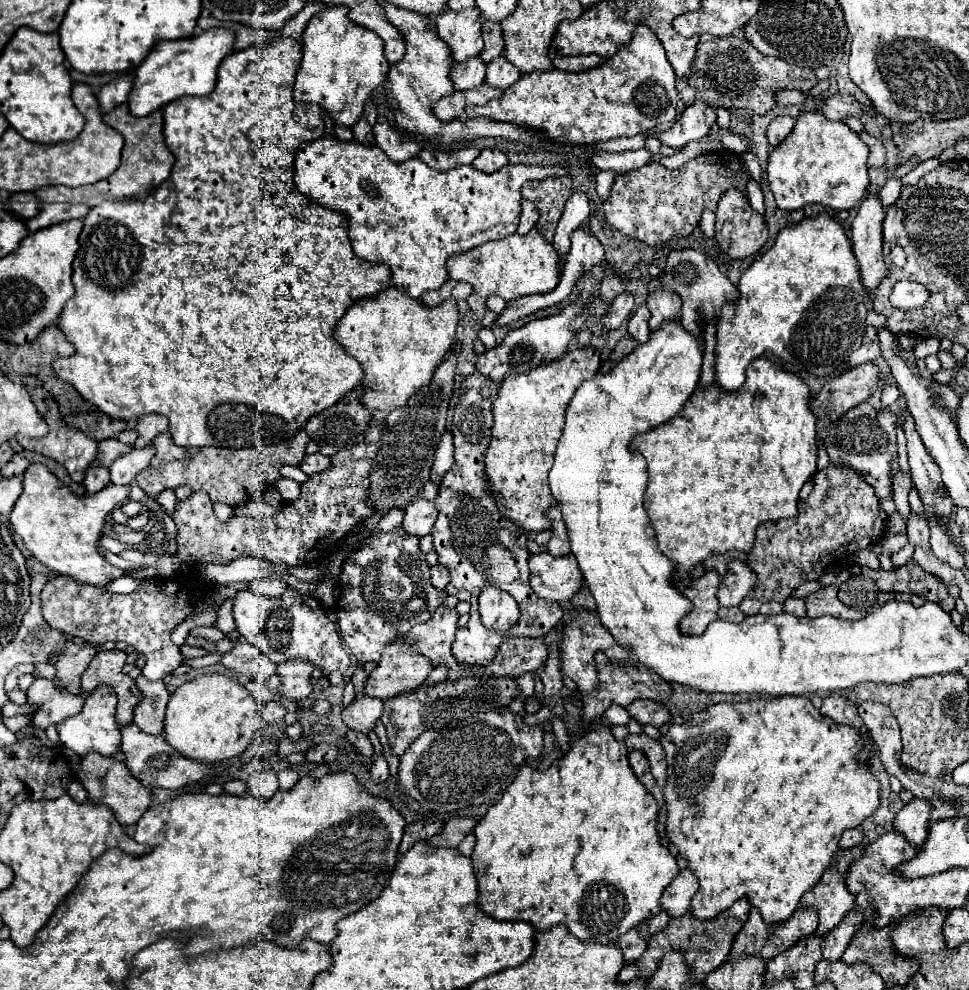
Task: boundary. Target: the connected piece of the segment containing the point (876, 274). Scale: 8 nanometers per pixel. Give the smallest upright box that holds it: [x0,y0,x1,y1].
[852,194,886,292]

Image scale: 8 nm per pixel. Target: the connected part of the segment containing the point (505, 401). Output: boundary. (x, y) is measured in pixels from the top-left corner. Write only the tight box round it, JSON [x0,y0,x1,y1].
[484,346,600,534]

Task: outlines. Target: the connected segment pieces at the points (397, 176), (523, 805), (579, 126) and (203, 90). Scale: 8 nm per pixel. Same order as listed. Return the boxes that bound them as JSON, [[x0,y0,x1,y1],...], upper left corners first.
[[294,136,568,298],[470,728,680,942],[468,24,678,146],[128,28,234,116]]

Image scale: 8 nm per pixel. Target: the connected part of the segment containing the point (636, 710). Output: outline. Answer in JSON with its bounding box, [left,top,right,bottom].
[626,698,670,728]

